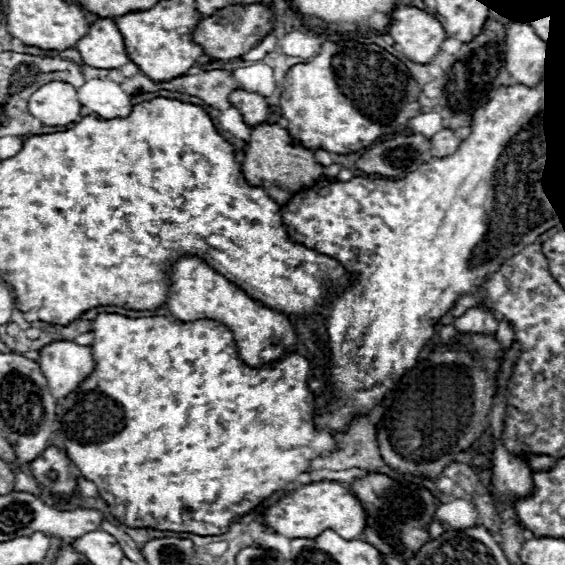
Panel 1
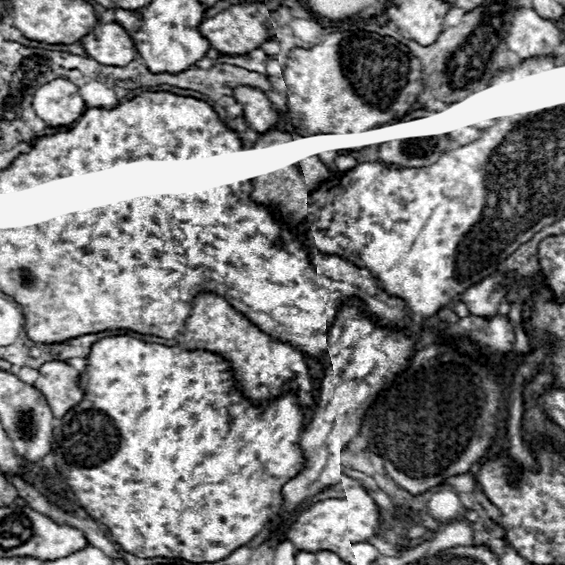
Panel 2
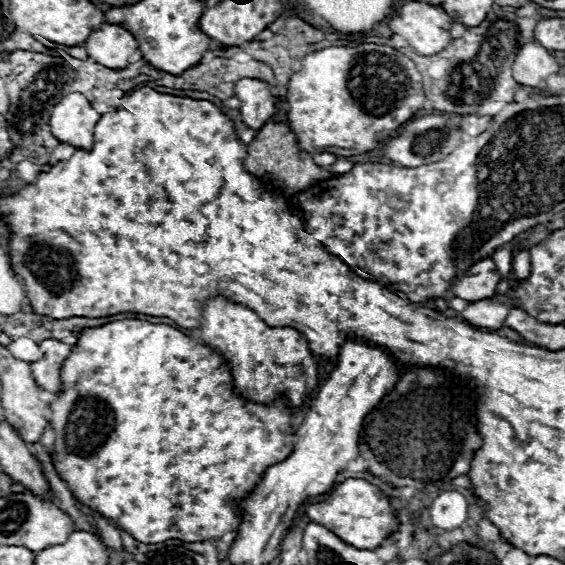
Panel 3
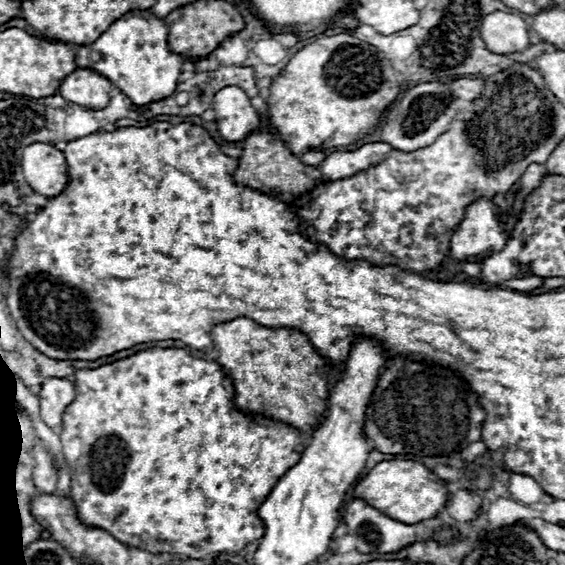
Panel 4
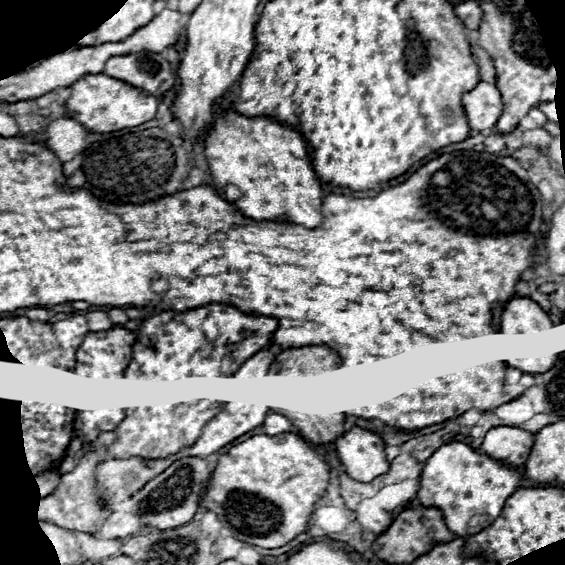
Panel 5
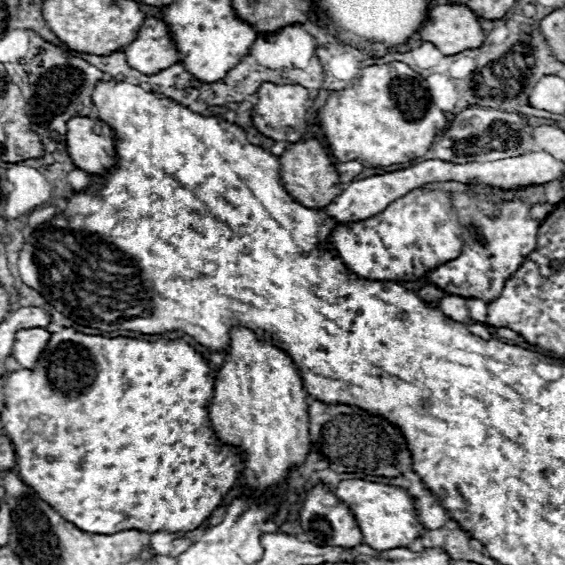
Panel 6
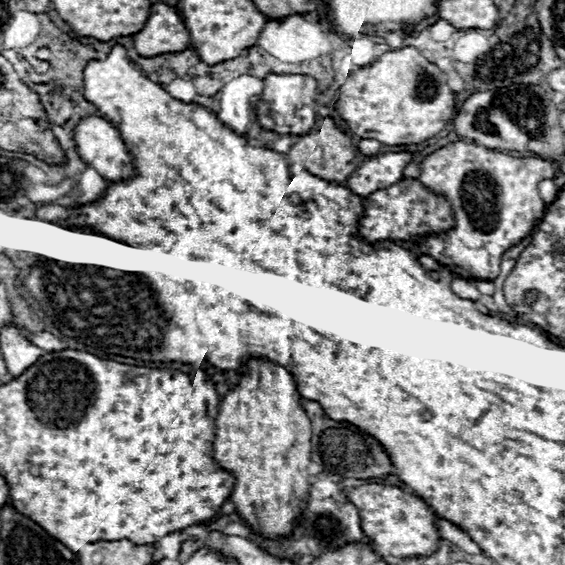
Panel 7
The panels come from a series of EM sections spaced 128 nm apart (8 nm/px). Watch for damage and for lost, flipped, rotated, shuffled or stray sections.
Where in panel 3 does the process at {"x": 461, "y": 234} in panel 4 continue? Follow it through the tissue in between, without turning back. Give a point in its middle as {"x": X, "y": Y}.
{"x": 479, "y": 284}

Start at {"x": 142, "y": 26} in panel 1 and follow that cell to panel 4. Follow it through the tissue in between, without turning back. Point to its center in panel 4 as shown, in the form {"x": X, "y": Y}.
{"x": 134, "y": 54}

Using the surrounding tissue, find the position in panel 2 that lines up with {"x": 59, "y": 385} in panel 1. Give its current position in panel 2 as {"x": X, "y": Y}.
{"x": 64, "y": 407}

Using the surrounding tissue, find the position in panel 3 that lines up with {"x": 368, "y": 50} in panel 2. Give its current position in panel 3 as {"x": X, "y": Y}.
{"x": 362, "y": 59}

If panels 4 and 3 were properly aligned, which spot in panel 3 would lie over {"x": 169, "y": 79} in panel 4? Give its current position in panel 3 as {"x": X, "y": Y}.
{"x": 203, "y": 55}

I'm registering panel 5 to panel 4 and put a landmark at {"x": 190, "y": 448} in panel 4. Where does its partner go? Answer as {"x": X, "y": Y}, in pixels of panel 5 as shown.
{"x": 337, "y": 90}

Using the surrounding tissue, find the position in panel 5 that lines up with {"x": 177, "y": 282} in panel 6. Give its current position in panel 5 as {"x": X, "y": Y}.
{"x": 379, "y": 237}

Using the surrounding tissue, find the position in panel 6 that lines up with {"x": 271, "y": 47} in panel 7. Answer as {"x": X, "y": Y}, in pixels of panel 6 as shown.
{"x": 272, "y": 56}

